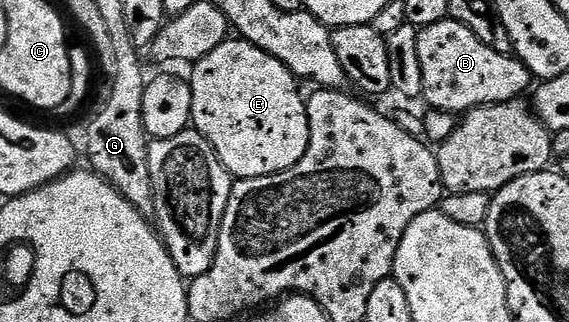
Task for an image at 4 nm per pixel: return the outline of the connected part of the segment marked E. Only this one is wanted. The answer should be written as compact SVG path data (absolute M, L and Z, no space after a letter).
M228 40L213 48L209 56L194 63L190 70L189 81L195 93L195 108L191 111L194 129L209 140L223 167L236 179L279 174L296 166L305 156L309 148L307 104L304 95L299 95L300 83L281 60L248 42Z

